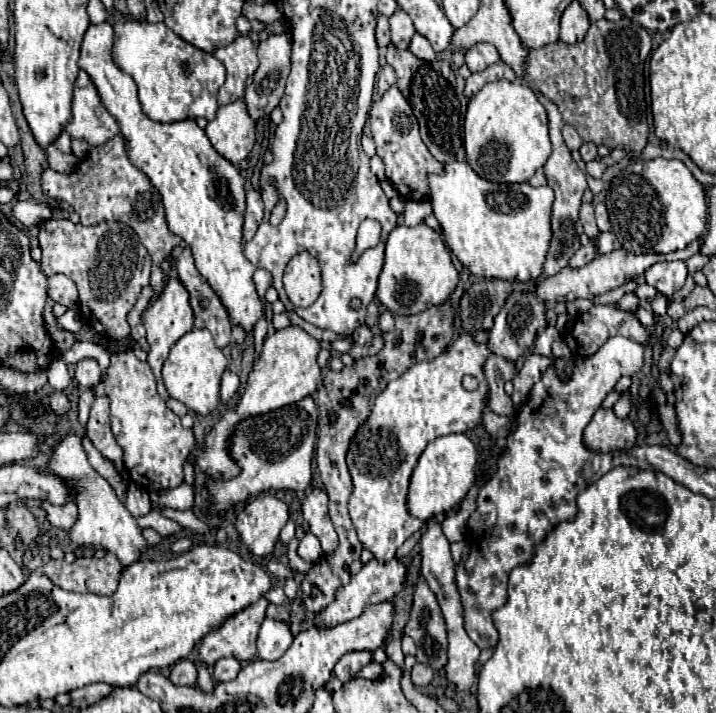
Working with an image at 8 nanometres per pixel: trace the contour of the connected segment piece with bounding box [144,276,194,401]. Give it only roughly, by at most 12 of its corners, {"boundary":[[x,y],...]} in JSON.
{"boundary":[[170,276],[144,314],[148,364],[167,401],[161,370],[174,342],[194,328],[190,294]]}

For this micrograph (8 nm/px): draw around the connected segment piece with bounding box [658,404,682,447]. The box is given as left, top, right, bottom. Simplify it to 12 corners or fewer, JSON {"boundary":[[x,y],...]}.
{"boundary":[[662,406],[658,416],[670,443],[682,442],[674,406]]}

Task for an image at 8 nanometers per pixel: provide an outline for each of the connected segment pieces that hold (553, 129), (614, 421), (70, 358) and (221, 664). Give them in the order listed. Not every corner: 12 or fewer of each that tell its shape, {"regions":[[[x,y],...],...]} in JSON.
{"regions":[[[536,90],[550,120],[552,244],[540,278],[558,274],[580,248],[578,208],[588,188],[562,138],[562,116]],[[600,408],[584,430],[594,452],[630,450],[632,420]],[[76,340],[62,356],[67,365],[92,358],[102,368],[102,380],[110,354],[100,344]],[[220,658],[214,680],[228,682],[240,672],[236,658]]]}

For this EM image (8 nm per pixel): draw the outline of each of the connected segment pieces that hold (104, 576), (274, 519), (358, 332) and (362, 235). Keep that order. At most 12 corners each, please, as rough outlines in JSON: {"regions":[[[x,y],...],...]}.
{"regions":[[[104,558],[50,560],[44,574],[62,590],[114,594],[122,570]],[[272,494],[252,498],[236,516],[256,556],[272,554],[288,506]],[[368,326],[356,328],[352,340],[360,346],[372,342]],[[364,220],[357,233],[355,262],[367,248],[380,241],[381,225]]]}

